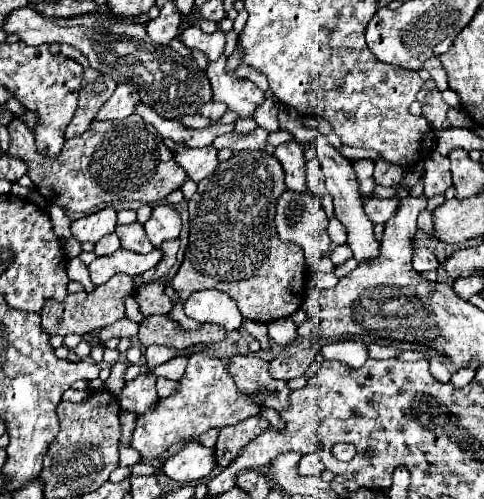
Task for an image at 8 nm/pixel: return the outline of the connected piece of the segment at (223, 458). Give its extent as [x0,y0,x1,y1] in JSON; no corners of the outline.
[215,418,269,466]

